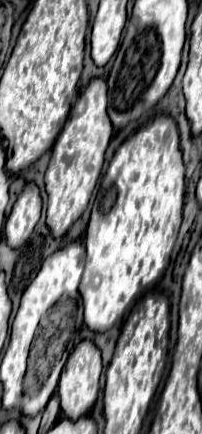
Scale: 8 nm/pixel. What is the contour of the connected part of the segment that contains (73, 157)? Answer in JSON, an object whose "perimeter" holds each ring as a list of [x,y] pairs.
{"perimeter":[[[100,77],[90,79],[90,83],[80,91],[82,113],[70,113],[64,129],[60,131],[52,157],[46,169],[46,193],[48,193],[48,209],[46,209],[46,225],[50,233],[60,239],[70,229],[70,225],[82,215],[86,209],[94,185],[100,177],[104,165],[104,153],[112,137],[112,123],[106,113],[106,81]]]}

